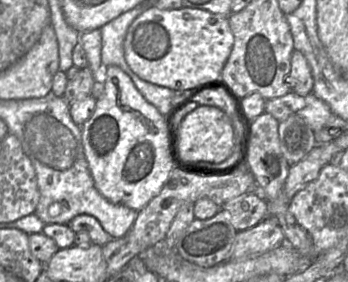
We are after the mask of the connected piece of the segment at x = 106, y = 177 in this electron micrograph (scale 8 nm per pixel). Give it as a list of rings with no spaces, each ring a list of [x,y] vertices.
[[[120,67],[104,68],[104,92],[96,102],[96,108],[81,125],[81,138],[88,167],[99,193],[108,201],[140,211],[162,190],[174,166],[168,151],[164,117],[136,88],[132,79]]]

